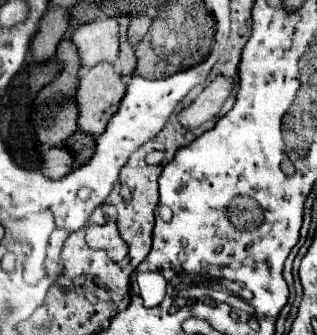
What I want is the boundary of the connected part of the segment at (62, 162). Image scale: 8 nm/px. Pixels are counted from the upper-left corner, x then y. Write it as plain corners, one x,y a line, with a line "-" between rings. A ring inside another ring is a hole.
50,148
44,154
42,172
48,178
62,178
72,170
72,166
74,166
74,156
66,148

